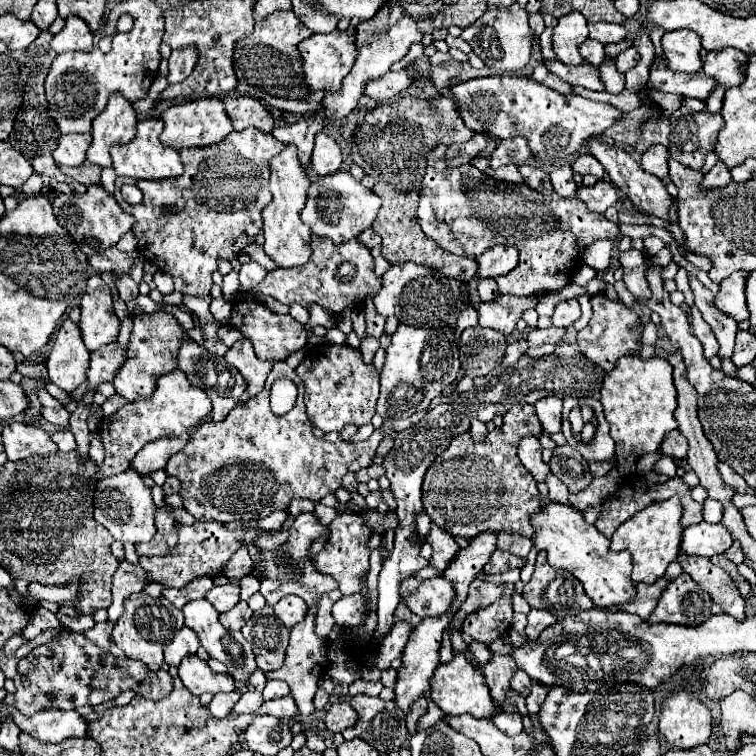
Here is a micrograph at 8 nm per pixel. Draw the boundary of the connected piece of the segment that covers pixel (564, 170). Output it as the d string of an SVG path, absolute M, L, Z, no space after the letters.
M558 167L550 173L550 181L554 185L554 191L562 197L576 197L578 185L572 181L572 167Z

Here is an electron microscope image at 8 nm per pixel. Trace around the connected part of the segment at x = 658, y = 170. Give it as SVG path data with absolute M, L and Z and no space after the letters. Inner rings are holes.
M652 145L640 161L640 167L646 173L652 173L660 179L668 177L668 149L664 145Z

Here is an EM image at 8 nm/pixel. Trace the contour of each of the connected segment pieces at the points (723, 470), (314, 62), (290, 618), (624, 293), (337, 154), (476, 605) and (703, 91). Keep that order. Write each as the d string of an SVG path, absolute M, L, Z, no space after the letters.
M718 461L718 471L720 471L724 483L730 485L734 491L738 491L738 493L754 493L754 489L750 489L750 487L744 483L744 479L742 479L734 469L730 469L730 465L726 465L724 461Z
M338 31L330 33L326 37L312 35L310 39L302 41L298 45L302 55L302 69L304 69L304 83L310 91L338 91L342 85L342 79L348 75L348 71L354 65L356 57L356 45L354 45L354 31Z
M288 595L288 597L282 597L276 605L274 605L274 613L276 617L282 619L282 623L290 629L294 627L296 623L300 623L304 617L306 617L306 603L296 597L296 595Z
M616 281L614 283L614 287L616 287L616 291L618 291L618 297L620 297L620 301L626 305L626 307L634 307L636 305L636 299L634 299L634 295L626 289L626 285L624 285L624 281Z
M320 133L316 137L316 145L314 145L314 153L312 153L312 171L314 175L332 175L332 173L338 173L342 165L342 151L340 151L340 145L336 143L334 137L326 135L326 133Z
M474 579L470 583L470 591L468 591L468 599L464 601L464 605L460 607L458 613L462 613L464 617L472 611L478 611L482 607L488 607L490 603L496 601L496 597L502 595L502 585L494 585L494 583L486 583L482 579Z
M656 69L650 73L650 87L706 101L712 95L712 91L718 87L718 81L708 77L704 71L674 73L670 69Z

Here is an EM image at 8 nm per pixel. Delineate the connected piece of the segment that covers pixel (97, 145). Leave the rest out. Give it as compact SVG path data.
M114 93L106 109L92 121L92 135L94 141L88 147L86 159L102 169L110 167L110 147L126 145L136 135L136 113L132 109L132 103L126 101L122 95Z

